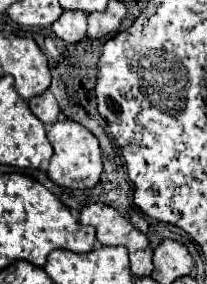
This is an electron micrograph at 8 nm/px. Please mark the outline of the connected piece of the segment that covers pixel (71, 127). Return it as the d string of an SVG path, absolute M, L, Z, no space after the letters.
M67 119L67 121L57 121L51 131L47 133L49 143L53 145L53 157L49 161L47 175L49 179L59 185L59 187L69 187L69 189L91 189L99 183L101 171L103 171L103 161L101 161L101 149L97 137L85 129L83 125Z

